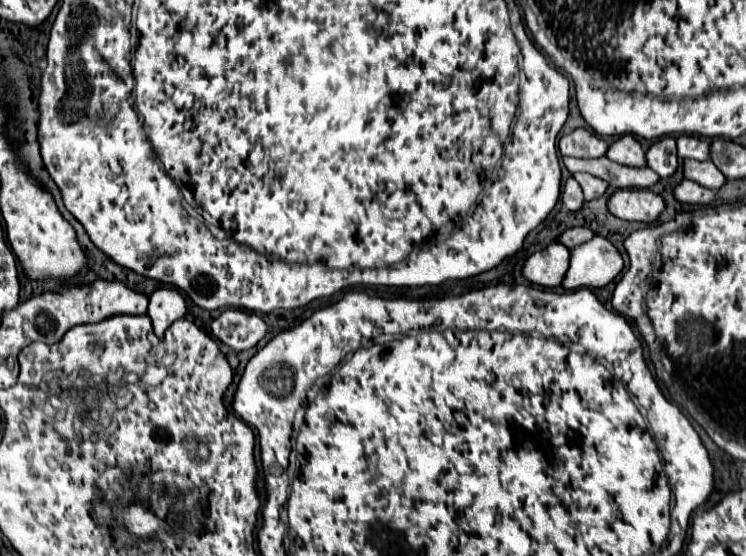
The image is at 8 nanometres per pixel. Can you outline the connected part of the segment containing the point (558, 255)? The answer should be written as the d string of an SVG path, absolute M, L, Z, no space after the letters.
M551 243L543 251L533 253L523 267L523 275L541 287L559 287L571 261L571 249L563 243Z

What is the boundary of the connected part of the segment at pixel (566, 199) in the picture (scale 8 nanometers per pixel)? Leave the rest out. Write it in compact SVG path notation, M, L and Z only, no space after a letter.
M571 177L567 183L565 183L565 189L563 189L563 205L569 209L569 211L579 211L583 209L585 205L585 199L583 199L583 189L579 187L579 183Z

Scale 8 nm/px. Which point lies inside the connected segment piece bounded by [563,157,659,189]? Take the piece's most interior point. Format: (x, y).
(619, 176)

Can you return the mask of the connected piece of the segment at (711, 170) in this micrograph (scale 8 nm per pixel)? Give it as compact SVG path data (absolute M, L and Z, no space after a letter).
M687 159L683 163L683 175L685 175L685 179L691 179L691 181L695 181L703 187L715 189L715 191L721 189L727 181L727 179L723 179L723 173L711 161L691 161L691 159Z

